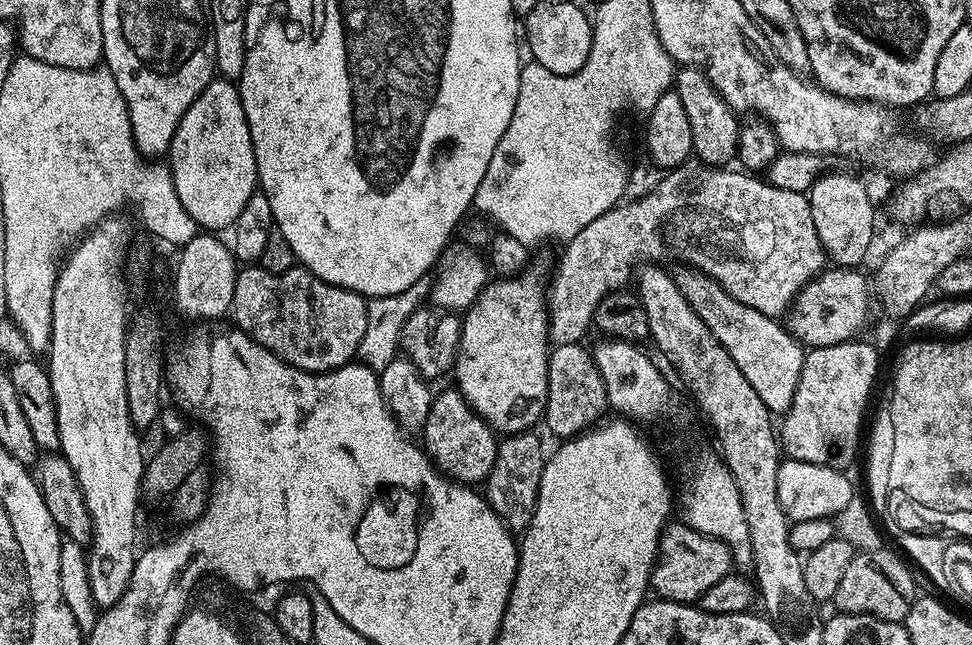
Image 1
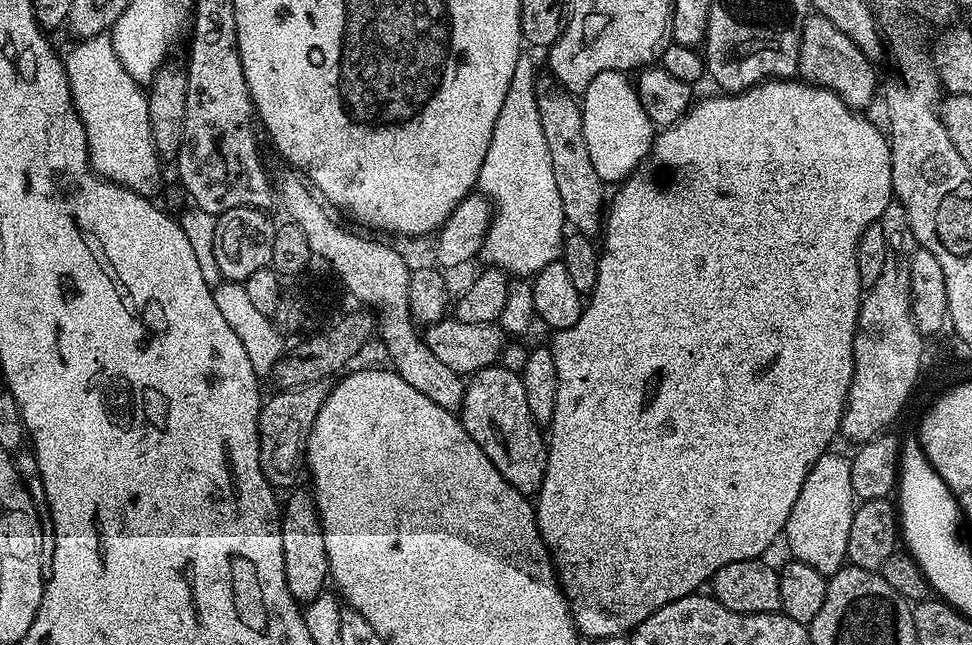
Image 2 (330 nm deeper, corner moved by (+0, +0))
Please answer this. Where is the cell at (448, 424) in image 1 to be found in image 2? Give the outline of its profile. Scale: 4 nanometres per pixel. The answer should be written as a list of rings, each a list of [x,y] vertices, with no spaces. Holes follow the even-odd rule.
[[[501,366],[483,368],[467,381],[464,401],[458,411],[460,425],[482,446],[482,454],[494,462],[498,474],[524,496],[535,497],[542,486],[548,461],[548,445],[526,400],[526,389],[519,375]]]

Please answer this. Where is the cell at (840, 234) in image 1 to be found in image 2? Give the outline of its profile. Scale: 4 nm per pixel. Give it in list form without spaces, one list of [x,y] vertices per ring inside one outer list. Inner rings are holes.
[[[819,14],[809,15],[802,26],[802,42],[800,43],[800,70],[799,79],[814,84],[818,88],[825,88],[834,94],[838,94],[842,98],[842,102],[846,102],[846,106],[853,110],[868,110],[872,104],[872,99],[877,99],[878,84],[876,88],[876,72],[873,61],[866,58],[866,54],[862,54],[862,50],[858,50],[858,46],[854,46],[854,42],[850,42],[850,38],[846,38],[846,34],[842,34],[842,30],[838,30],[838,26],[834,26],[834,22],[830,22],[830,18]]]

